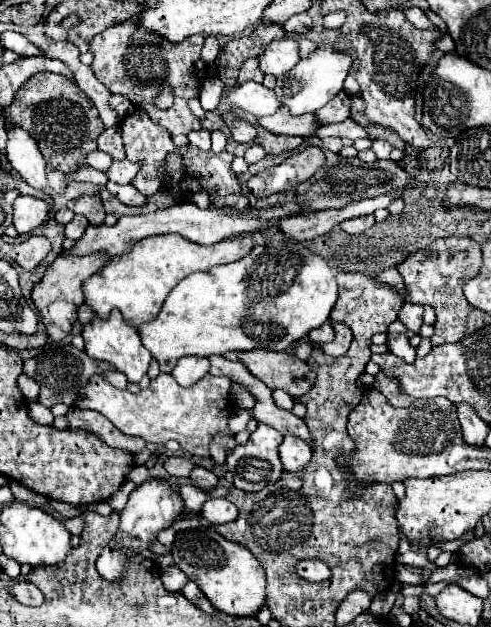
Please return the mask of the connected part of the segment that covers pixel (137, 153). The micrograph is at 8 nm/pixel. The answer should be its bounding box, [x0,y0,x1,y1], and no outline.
[121,113,175,195]

